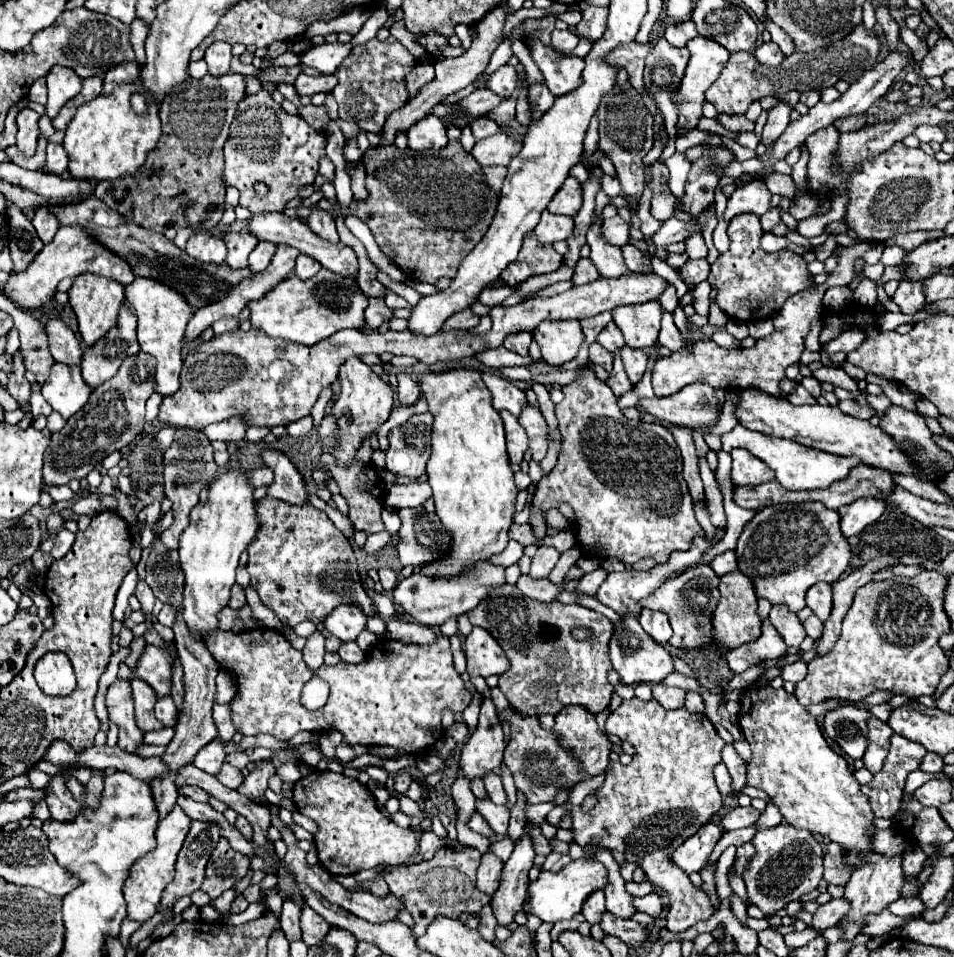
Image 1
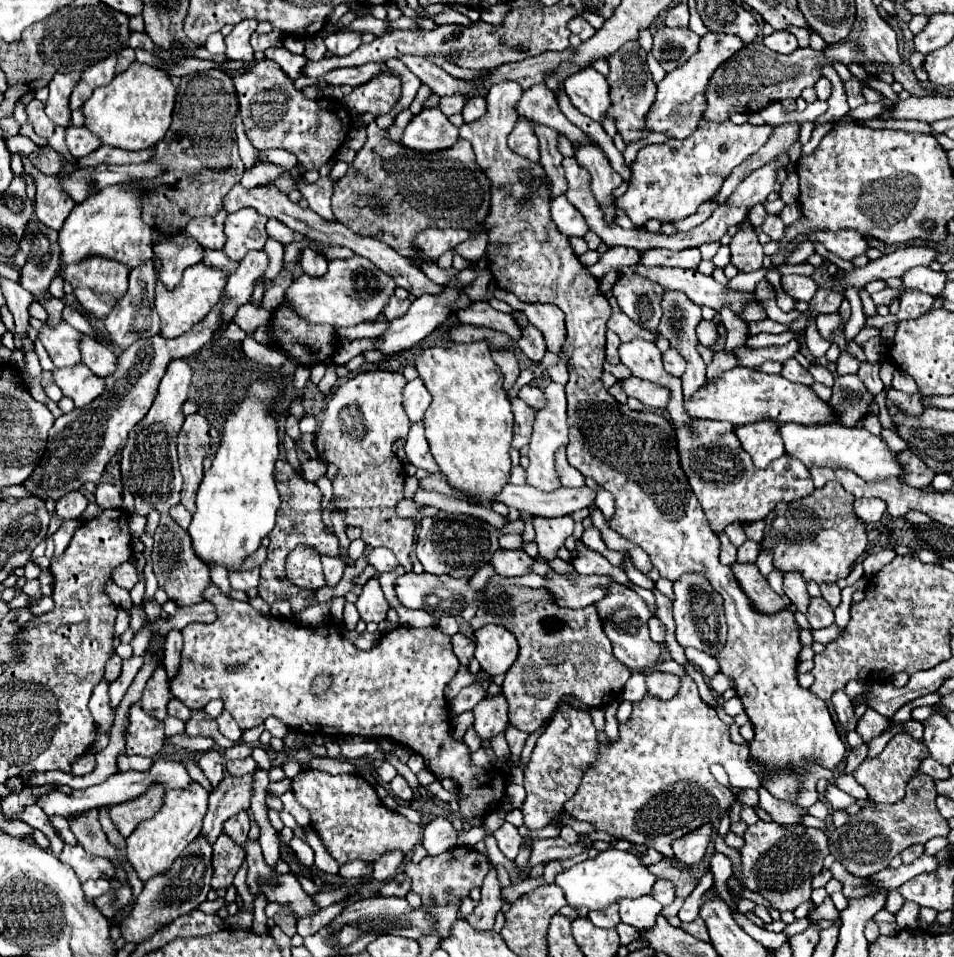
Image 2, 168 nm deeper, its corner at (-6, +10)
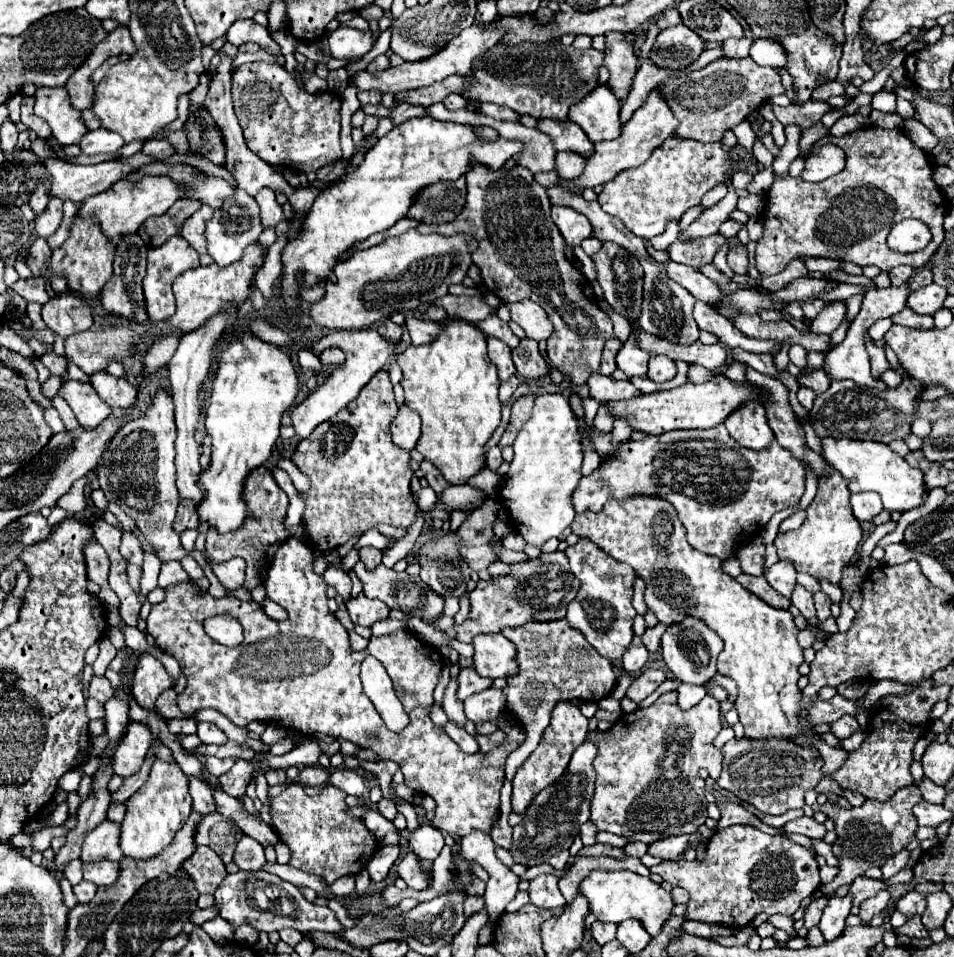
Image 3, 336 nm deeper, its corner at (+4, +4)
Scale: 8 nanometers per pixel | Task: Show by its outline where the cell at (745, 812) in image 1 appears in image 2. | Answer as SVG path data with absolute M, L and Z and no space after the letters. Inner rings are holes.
M758 789L758 793L760 793L760 803L758 803L758 805L760 805L764 811L768 811L768 813L772 815L772 819L774 819L776 823L780 823L780 825L796 825L796 823L800 823L800 819L802 819L804 815L808 815L806 809L794 807L794 805L782 801L782 799L776 799L776 797L770 795L770 791L766 791L766 789Z

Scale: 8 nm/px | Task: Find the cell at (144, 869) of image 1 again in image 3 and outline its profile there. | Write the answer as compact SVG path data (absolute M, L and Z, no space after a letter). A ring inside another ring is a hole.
M156 759L150 771L150 779L128 801L120 833L120 849L124 857L136 861L156 857L174 841L174 835L182 829L190 813L192 813L192 797L188 793L188 777L176 763L166 763Z

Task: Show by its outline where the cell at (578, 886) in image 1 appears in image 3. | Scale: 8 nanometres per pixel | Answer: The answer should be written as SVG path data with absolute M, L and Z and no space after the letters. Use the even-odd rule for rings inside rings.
M592 871L580 883L580 895L586 897L590 911L600 921L620 923L626 919L638 919L652 937L660 933L664 921L670 917L674 907L668 891L664 891L658 883L650 881L648 877L642 877L632 871Z

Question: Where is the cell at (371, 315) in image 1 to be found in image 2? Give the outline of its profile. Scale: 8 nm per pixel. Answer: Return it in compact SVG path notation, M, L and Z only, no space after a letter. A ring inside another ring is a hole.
M390 297L388 305L386 305L386 309L384 309L384 317L386 317L388 321L398 319L398 317L402 317L402 315L408 311L408 307L410 307L410 301L408 301L408 299L406 299L406 301L400 301L398 297Z

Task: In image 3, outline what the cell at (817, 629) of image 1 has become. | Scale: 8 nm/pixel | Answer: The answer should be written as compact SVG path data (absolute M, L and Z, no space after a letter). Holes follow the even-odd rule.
M796 585L794 589L794 595L792 595L792 605L796 605L802 613L804 619L810 619L810 617L816 617L816 609L814 609L814 599L812 599L812 593L808 593L802 585Z

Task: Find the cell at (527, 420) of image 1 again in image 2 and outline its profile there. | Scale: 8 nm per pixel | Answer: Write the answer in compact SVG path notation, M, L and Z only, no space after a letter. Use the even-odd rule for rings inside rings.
M524 385L524 387L520 389L518 397L520 397L524 403L528 403L530 407L534 407L534 409L542 409L542 407L544 407L544 393L542 393L542 389L538 389L536 385Z

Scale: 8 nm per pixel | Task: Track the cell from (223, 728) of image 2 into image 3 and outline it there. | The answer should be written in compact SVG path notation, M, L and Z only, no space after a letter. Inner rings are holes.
M198 723L198 737L202 743L214 743L214 745L224 745L228 741L226 735L214 723Z

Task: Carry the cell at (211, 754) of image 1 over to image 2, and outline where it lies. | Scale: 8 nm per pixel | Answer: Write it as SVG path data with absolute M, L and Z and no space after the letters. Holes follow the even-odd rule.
M208 751L200 757L198 765L204 771L204 775L208 777L212 789L216 789L220 779L224 777L224 755L218 753L218 751Z

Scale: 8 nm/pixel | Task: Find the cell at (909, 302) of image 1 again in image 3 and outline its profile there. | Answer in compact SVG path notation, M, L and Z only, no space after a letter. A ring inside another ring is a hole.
M910 307L902 309L900 313L896 313L896 315L892 317L892 321L898 323L898 325L904 325L904 327L912 327L912 329L932 329L932 327L934 327L930 315L918 315L918 313L912 311Z

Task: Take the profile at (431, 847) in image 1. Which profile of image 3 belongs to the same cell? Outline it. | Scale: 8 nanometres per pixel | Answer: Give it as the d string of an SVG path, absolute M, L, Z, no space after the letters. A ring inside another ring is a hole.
M422 823L414 831L404 831L404 835L410 843L410 849L422 861L434 861L444 847L444 835L430 823Z

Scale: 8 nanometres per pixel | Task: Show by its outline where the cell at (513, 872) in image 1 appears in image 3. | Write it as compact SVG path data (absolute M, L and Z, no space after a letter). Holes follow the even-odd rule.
M560 701L554 707L554 711L552 711L550 725L548 725L548 729L544 729L538 747L522 763L522 767L516 771L516 775L512 779L512 785L514 785L514 791L512 791L512 811L516 815L524 815L528 805L532 803L532 799L542 789L546 789L548 785L556 783L564 775L574 749L584 743L586 733L588 733L588 719L580 713L580 709L576 705L572 705L572 703L568 703L568 701Z

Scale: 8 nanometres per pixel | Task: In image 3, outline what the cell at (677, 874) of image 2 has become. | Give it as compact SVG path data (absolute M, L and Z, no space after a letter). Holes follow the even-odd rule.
M732 825L728 829L720 829L718 833L714 833L708 841L706 859L702 863L686 859L662 861L660 865L650 867L650 871L658 873L672 887L682 887L690 893L690 901L686 905L686 919L702 923L720 923L720 925L724 923L730 929L740 929L748 925L752 917L758 913L792 915L800 907L800 901L810 897L820 885L816 853L812 849L792 843L782 835L762 833L760 829L750 825Z

